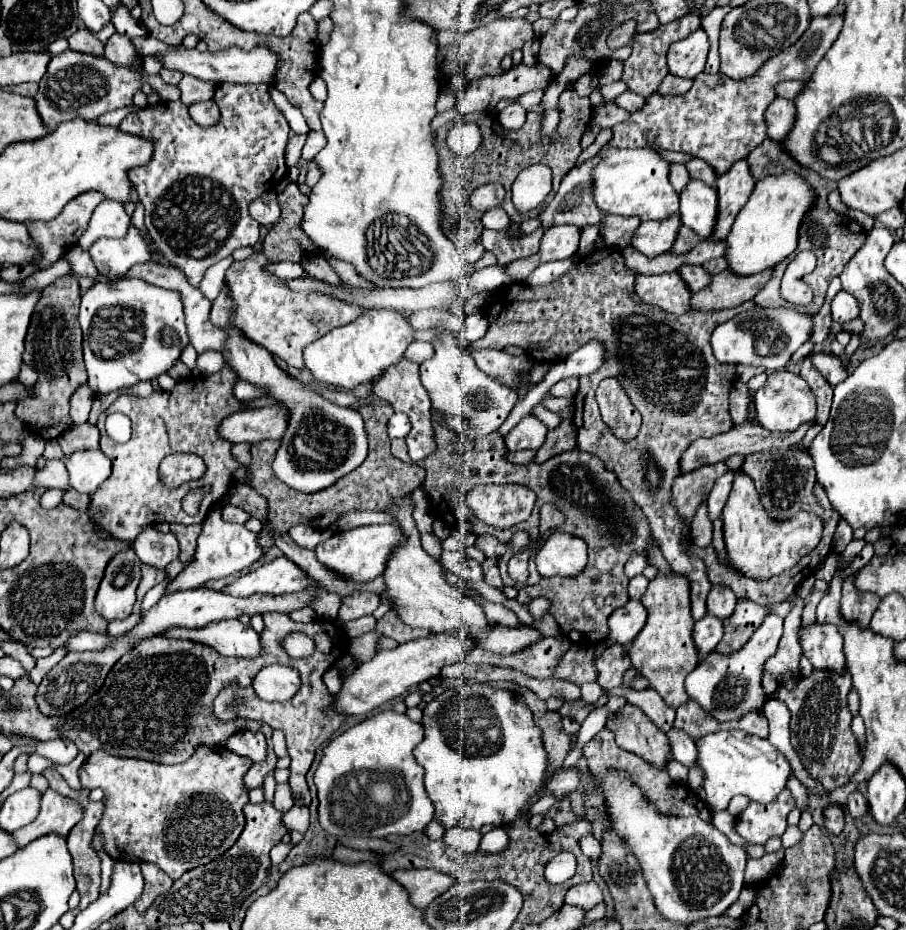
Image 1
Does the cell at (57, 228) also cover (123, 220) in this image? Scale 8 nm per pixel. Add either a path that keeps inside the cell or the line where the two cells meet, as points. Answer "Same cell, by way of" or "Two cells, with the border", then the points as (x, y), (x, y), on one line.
Two cells, with the border (78, 245), (79, 240), (82, 239), (83, 234), (87, 231), (93, 212), (104, 199)

